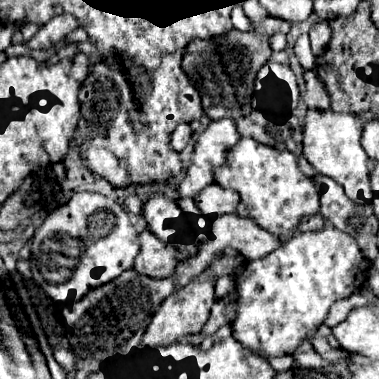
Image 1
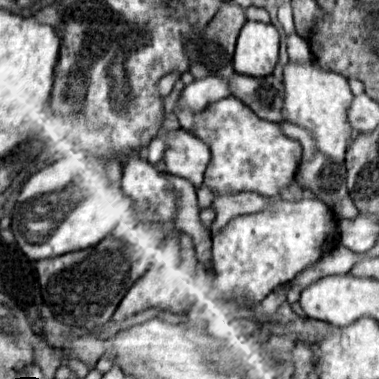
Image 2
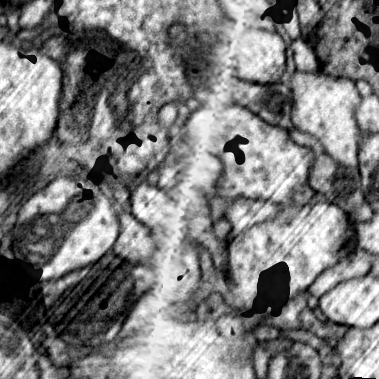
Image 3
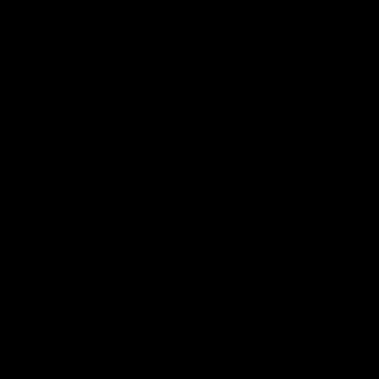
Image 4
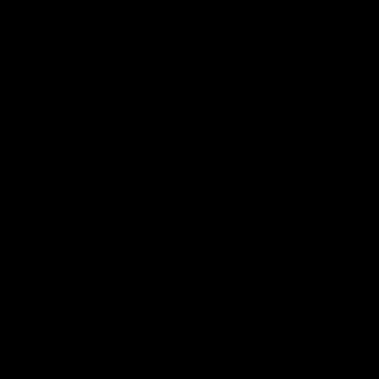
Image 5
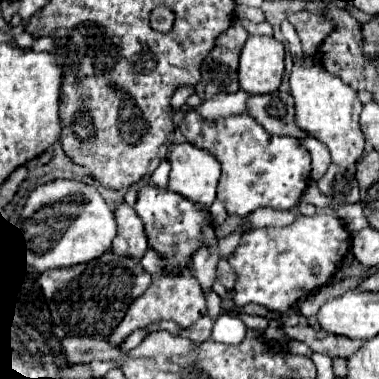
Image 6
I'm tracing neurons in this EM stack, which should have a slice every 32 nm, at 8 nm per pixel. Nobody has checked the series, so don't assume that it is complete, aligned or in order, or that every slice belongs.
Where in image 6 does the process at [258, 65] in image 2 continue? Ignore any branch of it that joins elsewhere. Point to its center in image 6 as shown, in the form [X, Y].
[262, 61]

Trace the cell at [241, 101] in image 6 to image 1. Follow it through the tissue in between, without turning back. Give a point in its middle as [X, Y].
[210, 153]

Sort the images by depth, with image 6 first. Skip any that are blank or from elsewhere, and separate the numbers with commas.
6, 2, 3, 1

